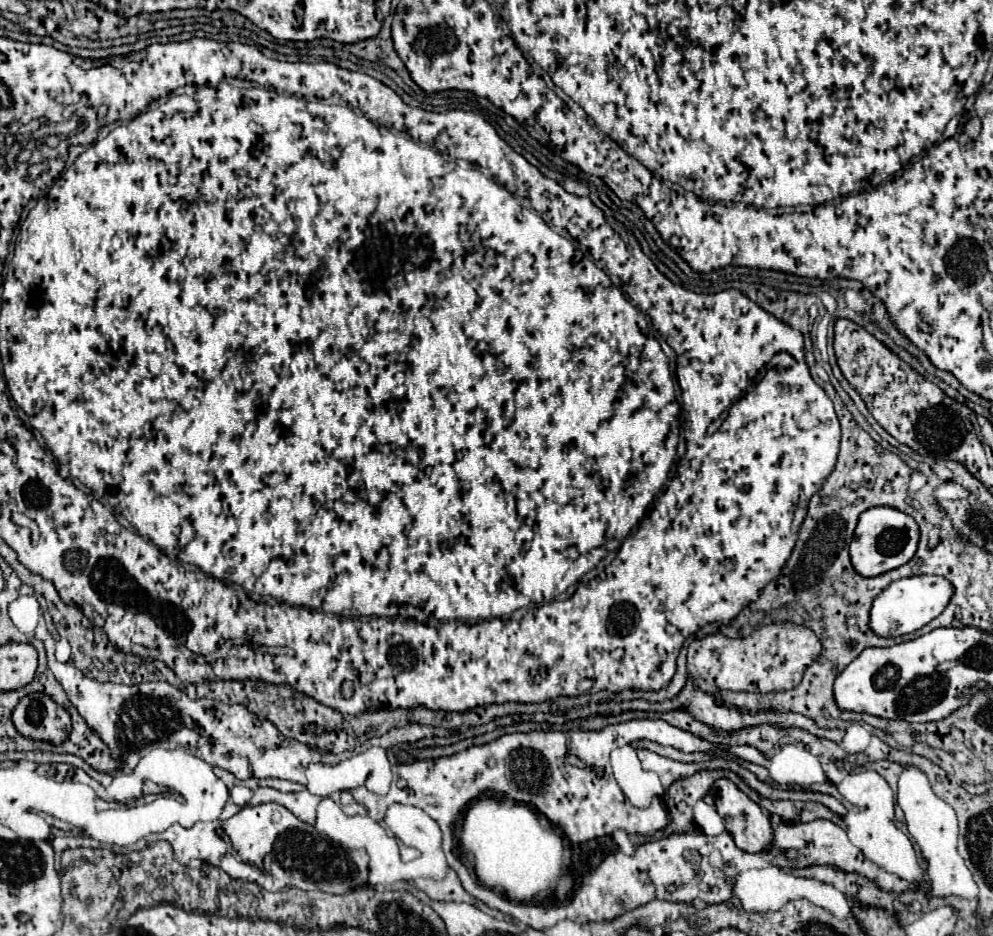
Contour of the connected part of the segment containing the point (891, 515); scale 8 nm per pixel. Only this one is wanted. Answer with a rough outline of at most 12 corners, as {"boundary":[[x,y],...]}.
{"boundary":[[897,508],[859,516],[849,546],[863,576],[907,564],[919,526]]}

